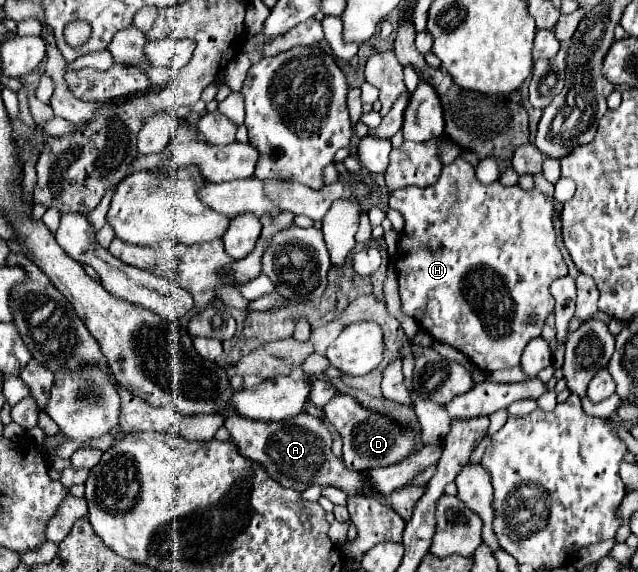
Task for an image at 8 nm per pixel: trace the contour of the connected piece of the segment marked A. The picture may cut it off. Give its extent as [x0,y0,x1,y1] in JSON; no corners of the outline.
[225,413,383,499]

